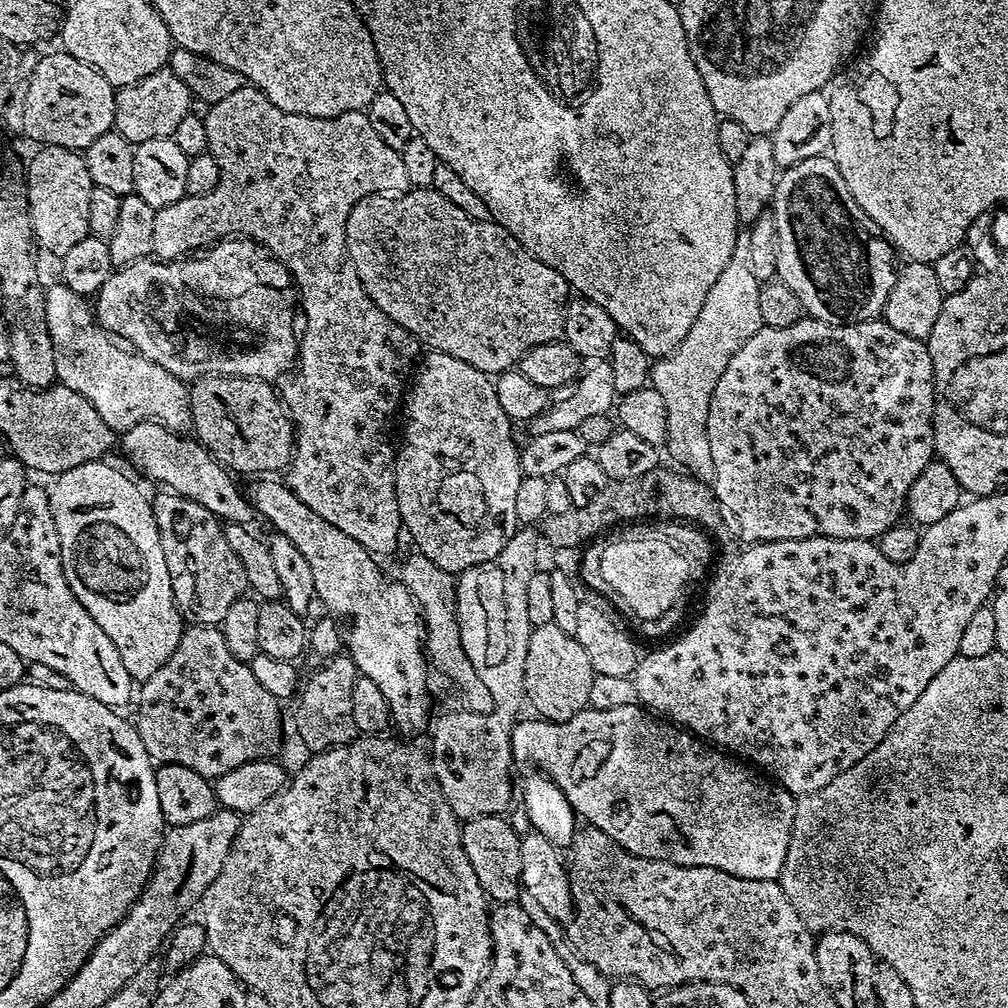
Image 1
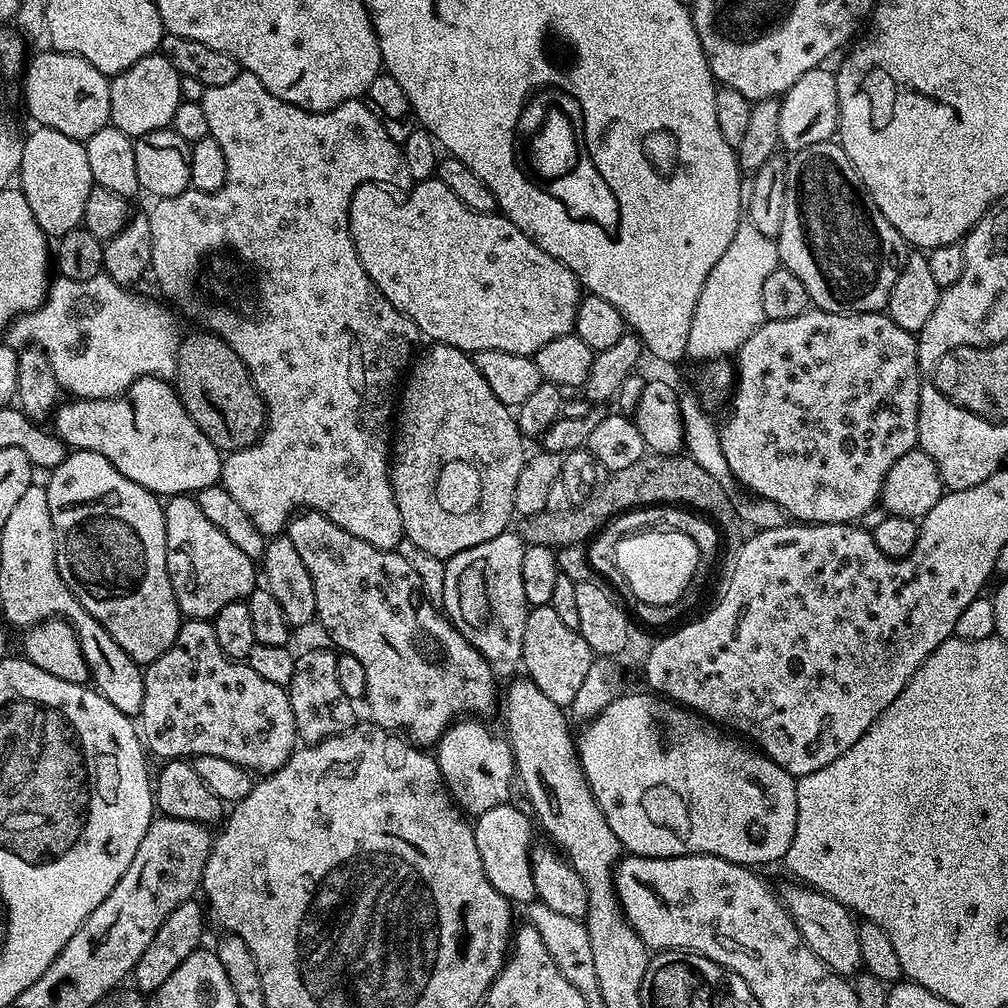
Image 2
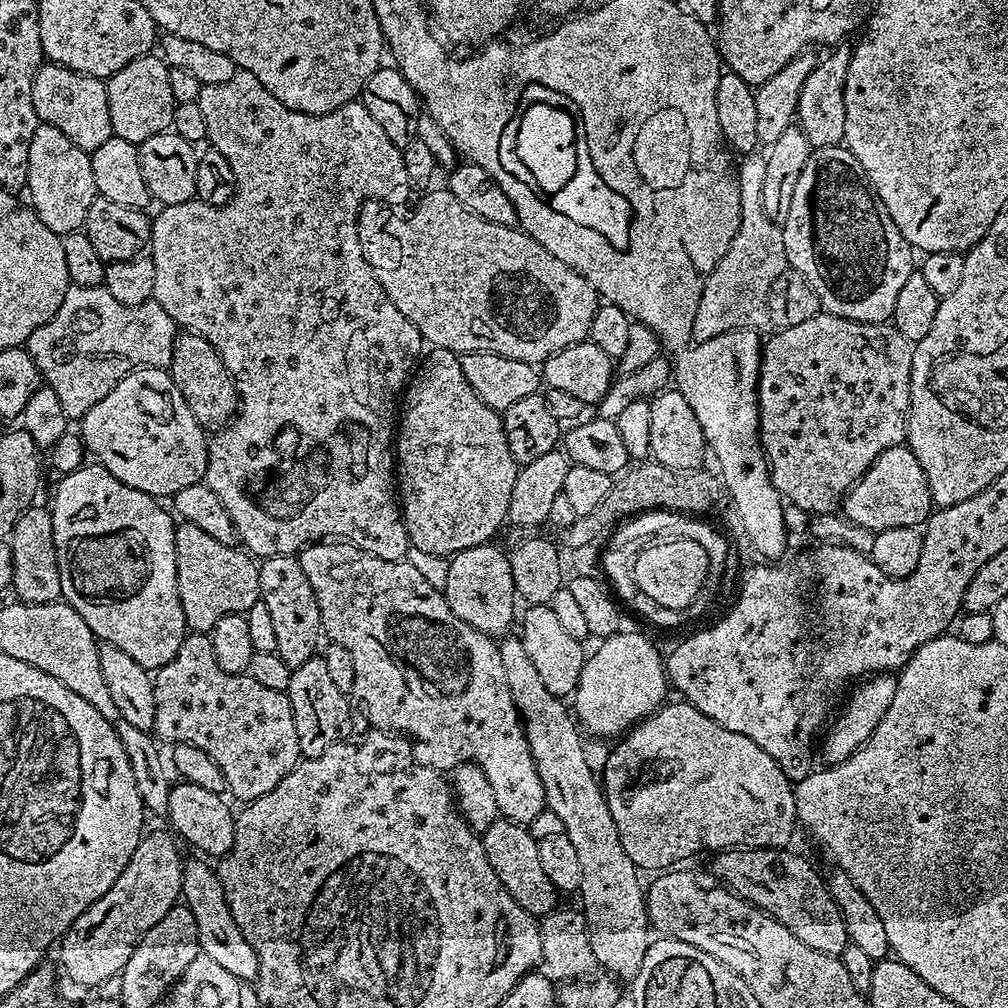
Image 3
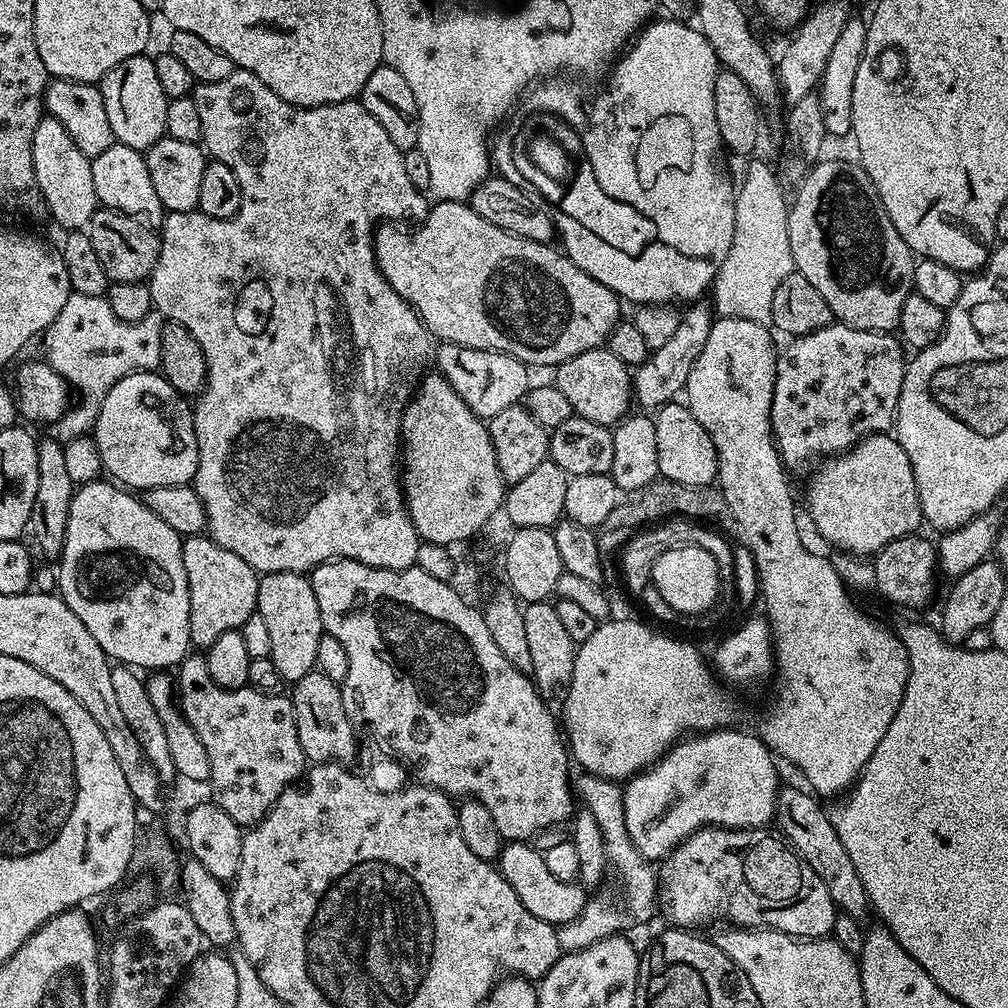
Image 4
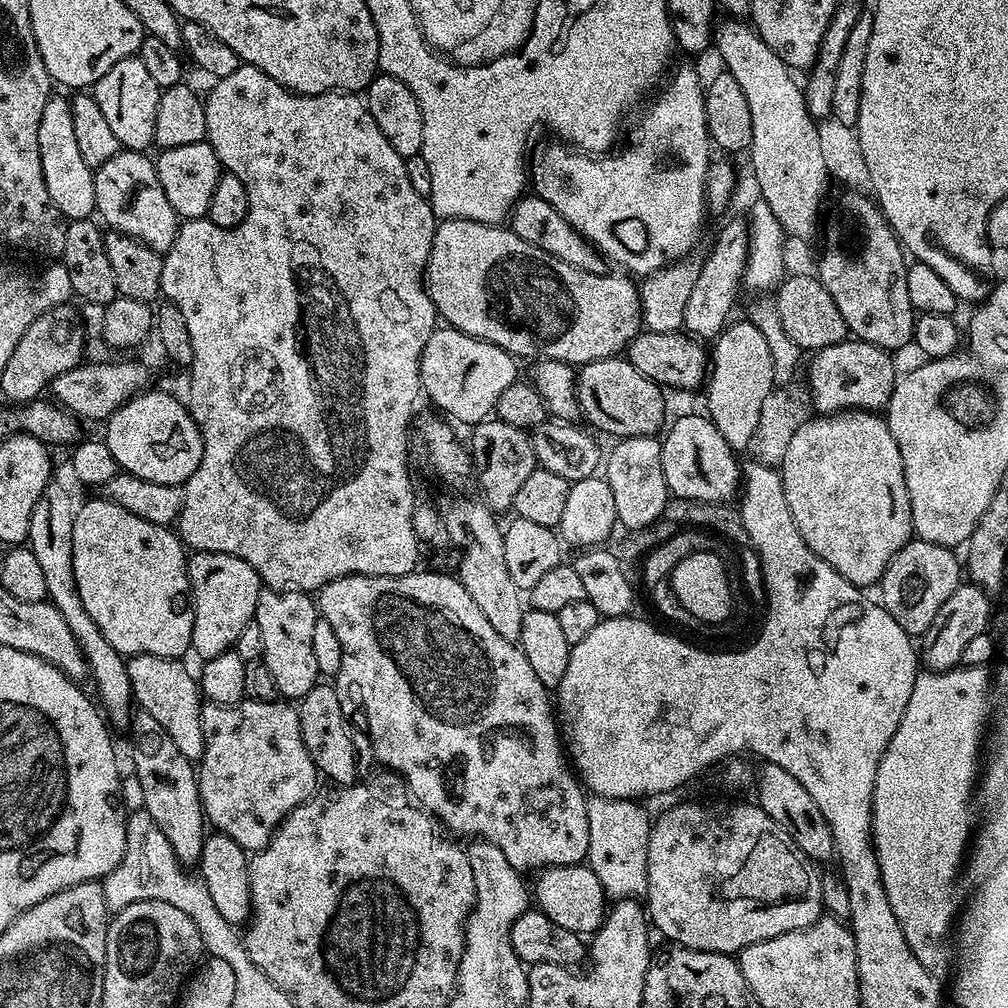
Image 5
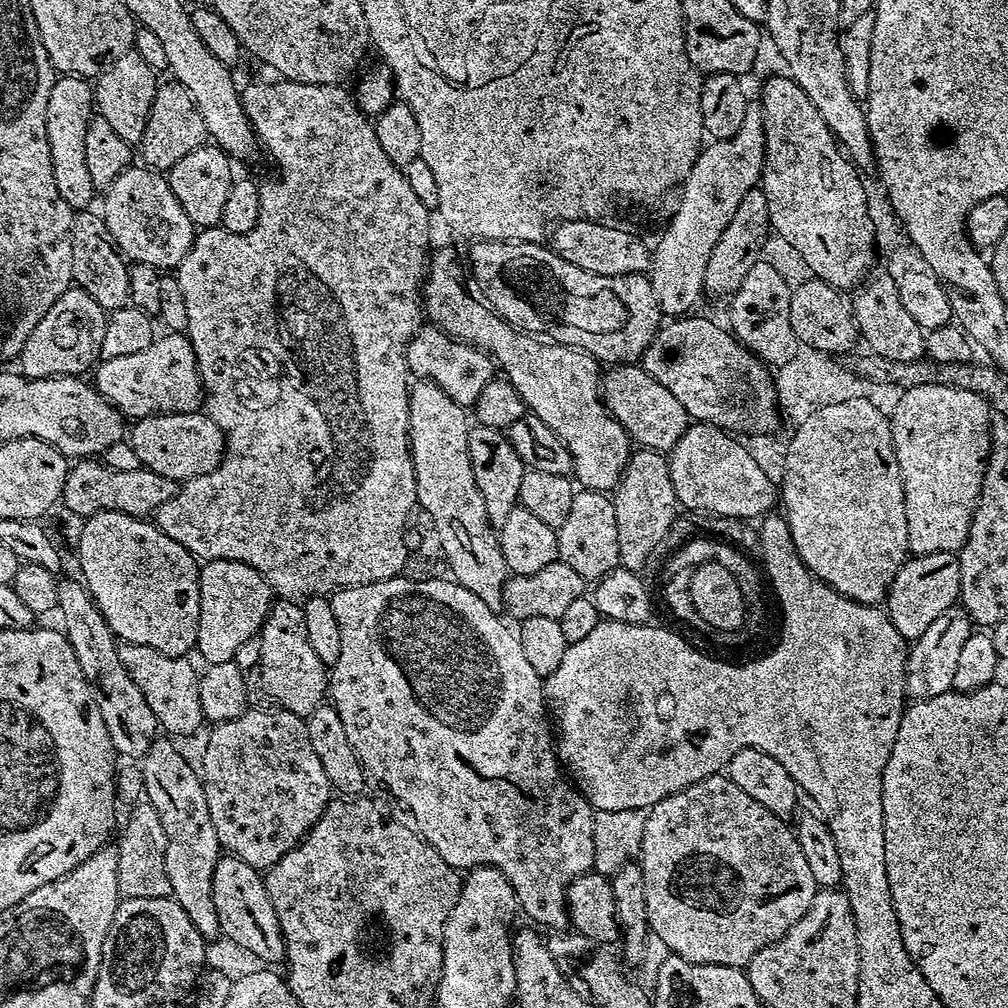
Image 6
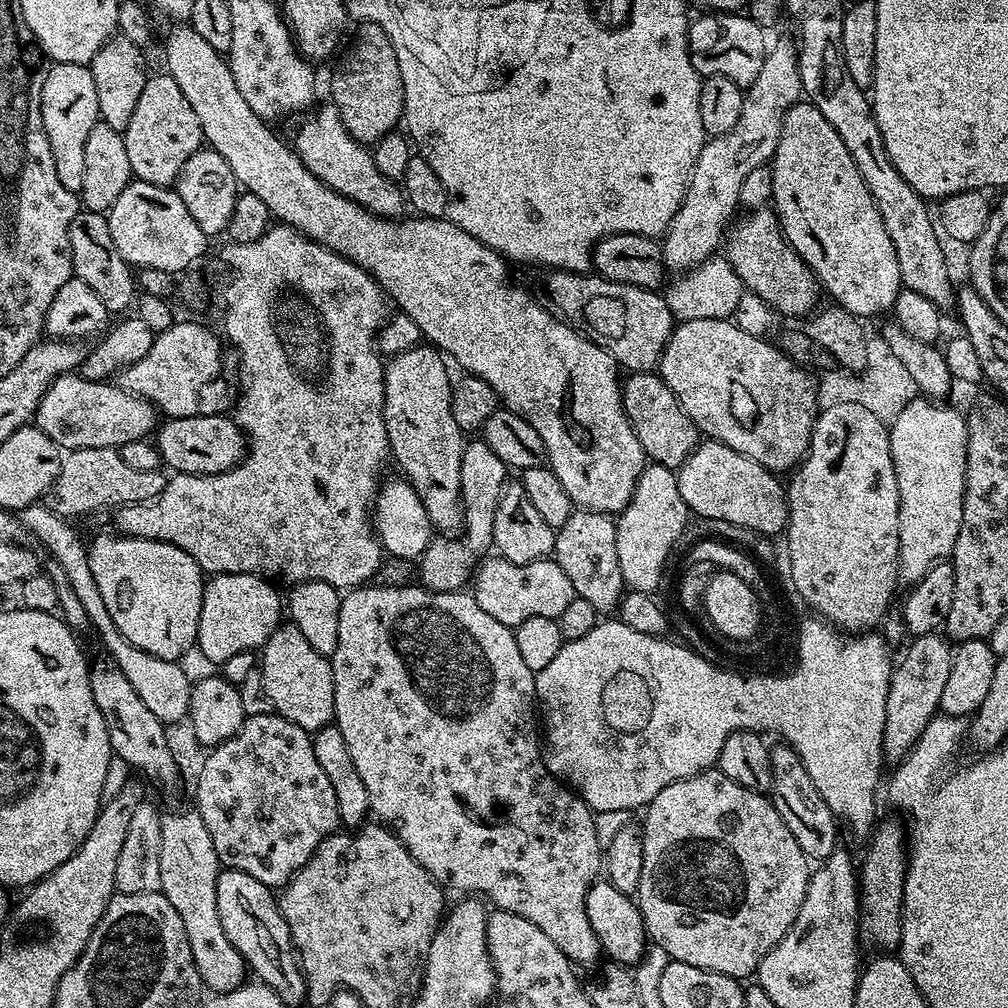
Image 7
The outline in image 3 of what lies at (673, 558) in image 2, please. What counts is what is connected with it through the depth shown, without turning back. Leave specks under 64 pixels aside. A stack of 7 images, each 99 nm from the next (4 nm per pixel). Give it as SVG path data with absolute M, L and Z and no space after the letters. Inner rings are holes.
M675 540L652 544L638 554L634 562L634 582L637 592L646 594L658 606L684 612L696 600L699 592L705 591L704 583L708 577L708 559L706 550L698 542Z

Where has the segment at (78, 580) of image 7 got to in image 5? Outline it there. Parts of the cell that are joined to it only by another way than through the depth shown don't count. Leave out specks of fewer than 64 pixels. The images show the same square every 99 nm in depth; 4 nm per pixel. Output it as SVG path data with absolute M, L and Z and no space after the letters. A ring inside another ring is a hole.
M138 654L127 657L130 686L133 701L139 711L150 714L170 734L170 738L178 745L178 750L186 754L186 758L198 762L204 757L204 735L202 734L202 693L194 672L184 665L183 659L174 656L155 656L154 654Z

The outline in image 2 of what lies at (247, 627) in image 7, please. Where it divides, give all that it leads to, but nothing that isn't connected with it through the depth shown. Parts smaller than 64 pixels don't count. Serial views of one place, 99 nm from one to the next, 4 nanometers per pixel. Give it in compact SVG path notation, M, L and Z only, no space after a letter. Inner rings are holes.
M191 495L171 497L164 504L164 521L166 522L166 566L181 617L211 621L220 613L222 606L233 604L235 600L247 601L248 596L258 587L257 565L249 556L242 554L242 550L238 550L238 546L234 546L234 542L230 542L230 538L226 538L226 534L222 534L222 530L218 530L202 514L202 510Z

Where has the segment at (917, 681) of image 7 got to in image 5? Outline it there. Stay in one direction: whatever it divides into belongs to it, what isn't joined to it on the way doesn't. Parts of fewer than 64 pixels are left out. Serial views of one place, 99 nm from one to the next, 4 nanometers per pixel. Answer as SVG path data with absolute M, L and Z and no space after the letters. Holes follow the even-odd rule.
M961 582L954 594L946 598L946 603L939 608L934 622L930 622L919 641L918 656L923 667L929 672L949 672L951 668L957 667L962 650L966 650L966 642L970 642L970 638L978 638L978 634L988 632L993 616L994 604L990 597L976 584Z

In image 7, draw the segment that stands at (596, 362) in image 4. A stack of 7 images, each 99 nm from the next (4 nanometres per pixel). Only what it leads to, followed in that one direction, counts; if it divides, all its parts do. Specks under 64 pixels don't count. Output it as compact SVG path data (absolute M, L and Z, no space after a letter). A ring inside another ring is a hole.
M655 371L634 372L623 381L622 391L628 421L634 434L638 434L638 442L642 442L645 457L651 463L673 470L679 469L686 458L690 458L696 445L701 443L702 433L690 414L682 410L670 386L666 386L666 382Z

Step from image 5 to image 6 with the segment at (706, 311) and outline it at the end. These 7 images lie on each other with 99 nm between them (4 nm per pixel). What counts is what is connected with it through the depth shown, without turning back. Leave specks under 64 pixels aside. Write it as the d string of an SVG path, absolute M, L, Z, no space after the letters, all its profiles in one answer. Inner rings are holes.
M757 186L746 190L734 218L730 218L726 230L722 230L722 234L718 237L718 246L714 246L710 262L706 265L704 291L709 297L712 295L729 298L735 294L750 268L762 259L763 252L760 251L763 250L768 236L770 237L771 227L770 205L766 203L764 189Z

